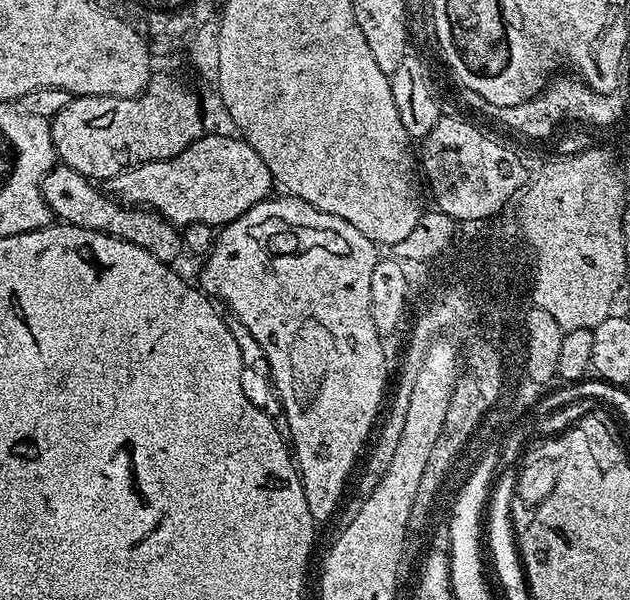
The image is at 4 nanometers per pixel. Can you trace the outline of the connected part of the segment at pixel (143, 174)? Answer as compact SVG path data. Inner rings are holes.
M207 132L177 156L156 162L142 162L131 170L106 179L105 190L116 202L122 202L128 208L146 208L180 228L193 224L194 221L222 228L249 212L249 208L253 208L258 202L272 197L273 183L269 168L265 168L265 160L261 160L261 156L253 152L244 138L230 138L227 134Z

